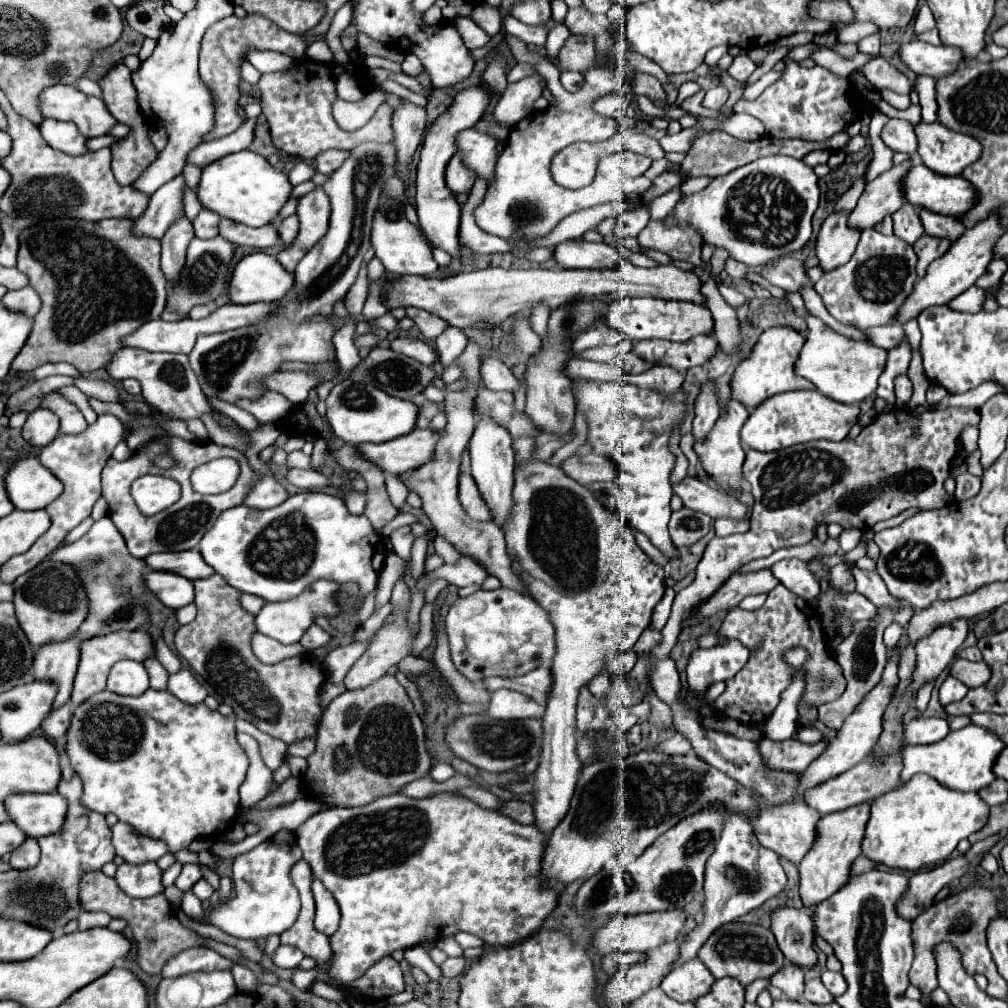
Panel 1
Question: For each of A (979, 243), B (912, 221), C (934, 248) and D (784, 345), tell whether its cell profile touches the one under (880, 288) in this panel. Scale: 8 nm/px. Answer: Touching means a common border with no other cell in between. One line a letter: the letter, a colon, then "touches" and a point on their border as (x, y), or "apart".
A: touches (904, 301)
B: touches (902, 239)
C: touches (916, 261)
D: apart

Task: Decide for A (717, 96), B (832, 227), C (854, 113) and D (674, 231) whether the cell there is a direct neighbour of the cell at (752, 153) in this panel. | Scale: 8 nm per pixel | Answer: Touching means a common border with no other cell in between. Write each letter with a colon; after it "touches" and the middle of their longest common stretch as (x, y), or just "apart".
A: apart
B: apart
C: touches (823, 140)
D: apart

